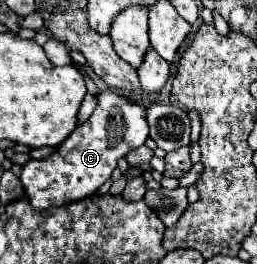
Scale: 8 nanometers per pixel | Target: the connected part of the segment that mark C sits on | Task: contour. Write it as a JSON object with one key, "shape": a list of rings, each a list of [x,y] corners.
{"shape":[[[103,90],[99,96],[97,108],[91,114],[91,118],[73,130],[73,134],[55,148],[55,152],[41,160],[29,160],[21,170],[21,182],[25,188],[25,194],[35,210],[45,210],[53,206],[65,206],[69,202],[77,202],[81,198],[87,198],[89,194],[95,194],[109,178],[111,172],[117,168],[117,162],[129,154],[129,150],[135,150],[137,146],[143,146],[149,134],[149,126],[145,120],[145,108],[141,104],[129,102],[127,98],[115,94],[113,90]]]}

